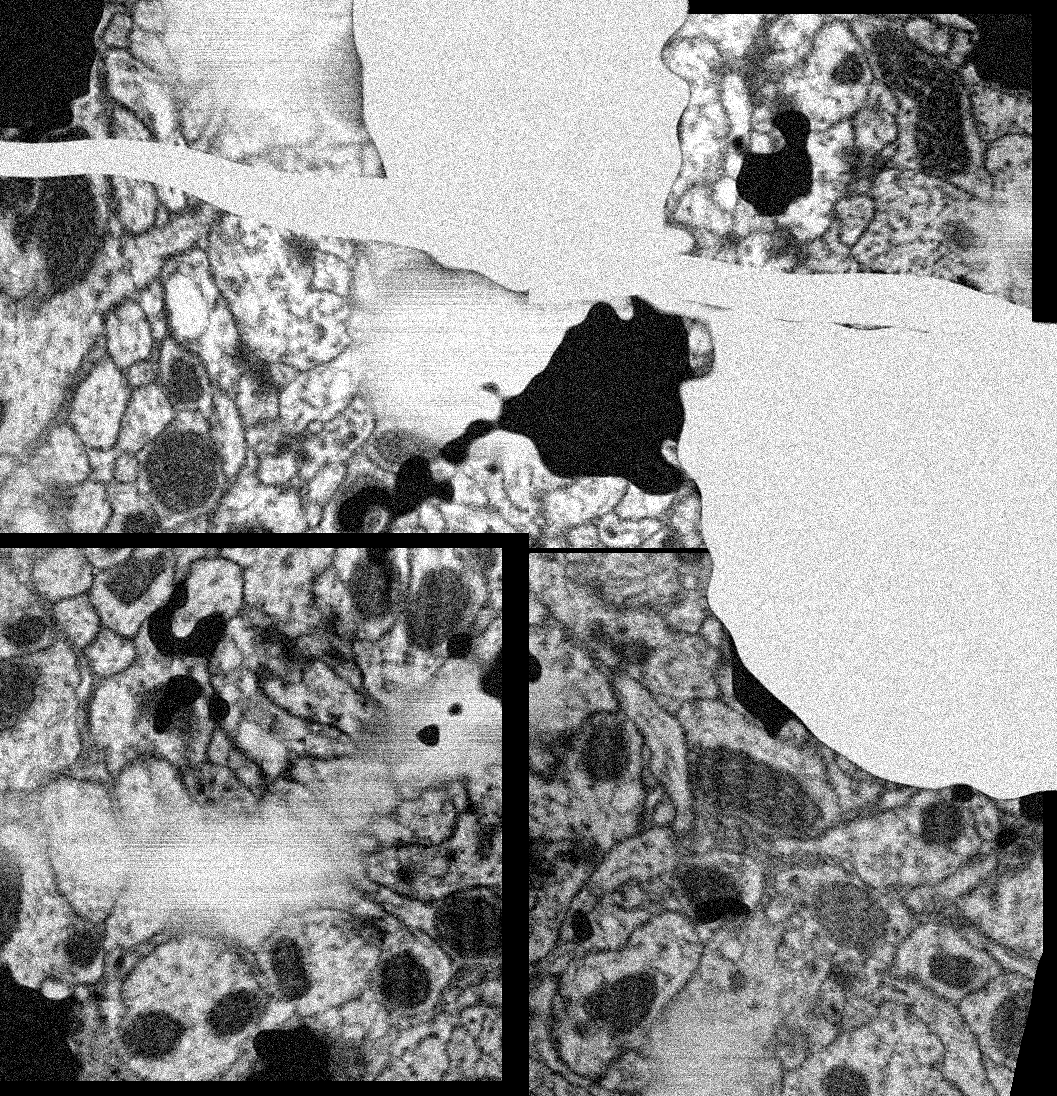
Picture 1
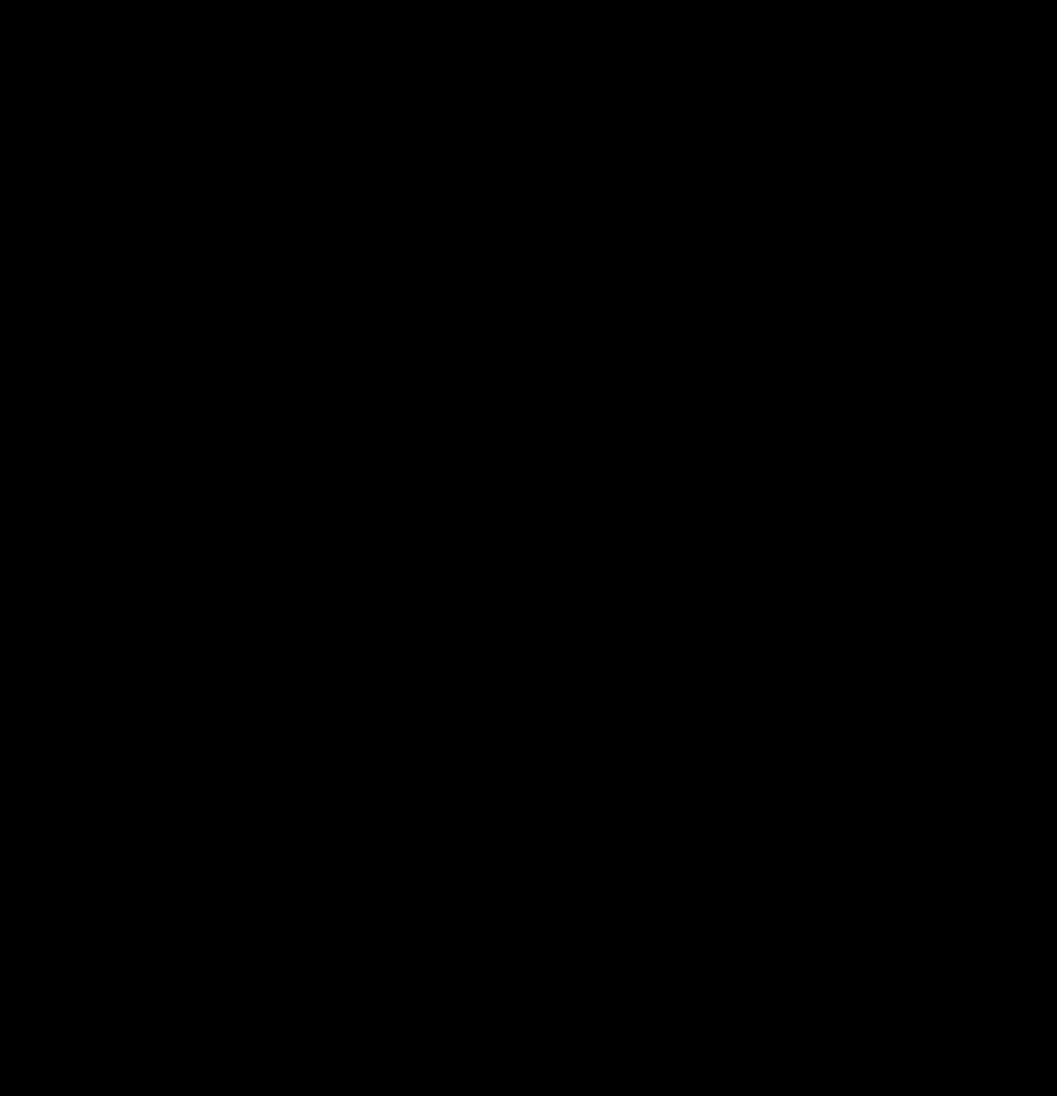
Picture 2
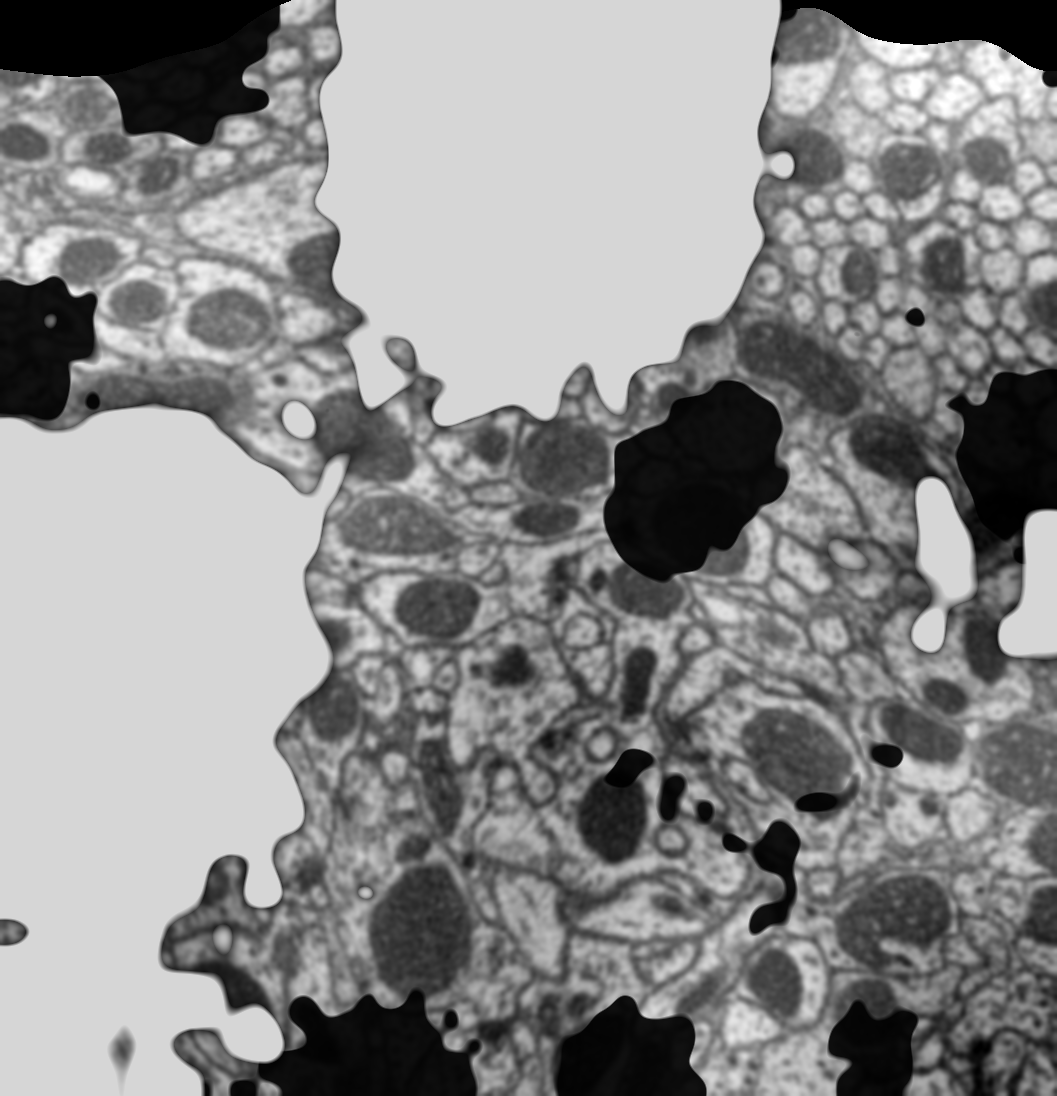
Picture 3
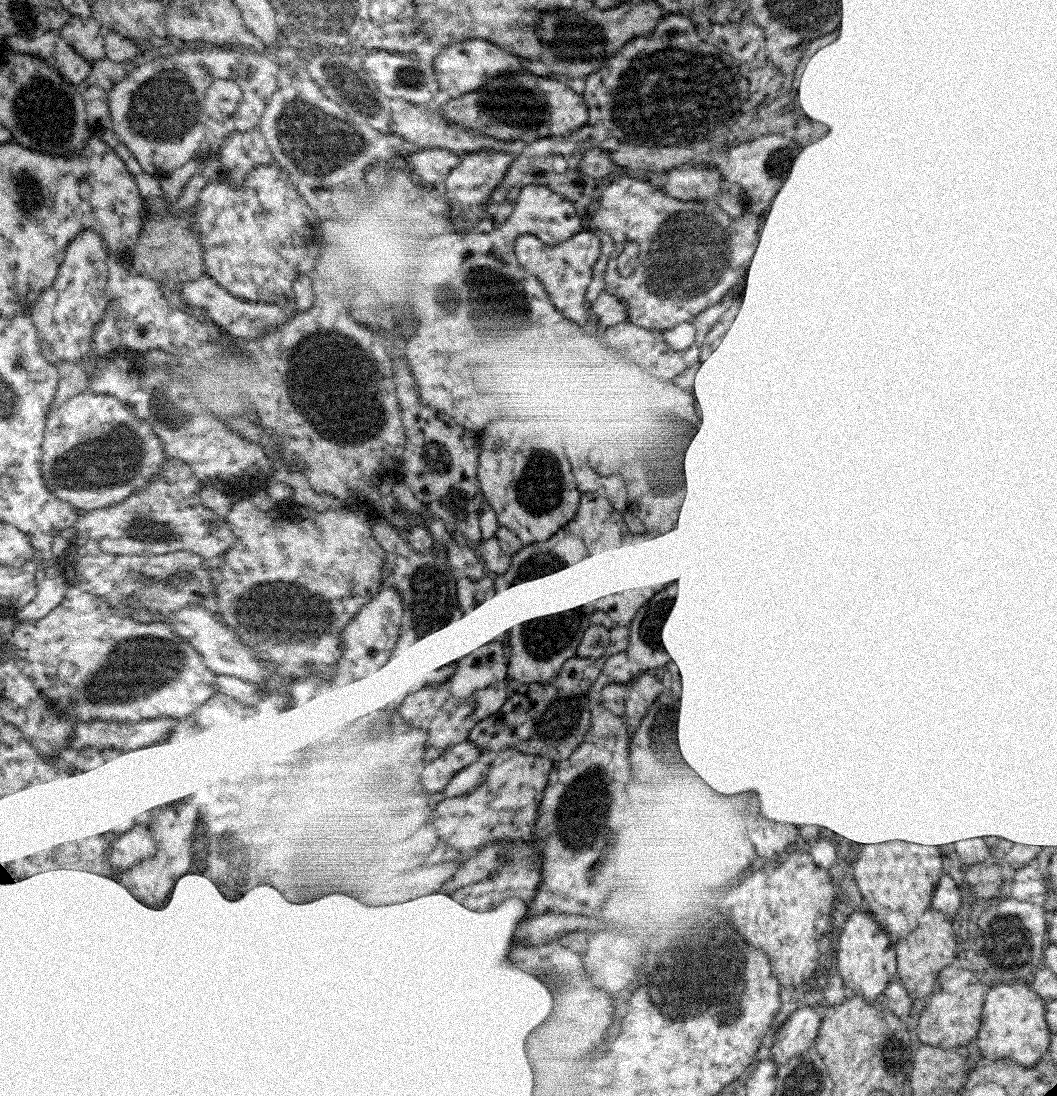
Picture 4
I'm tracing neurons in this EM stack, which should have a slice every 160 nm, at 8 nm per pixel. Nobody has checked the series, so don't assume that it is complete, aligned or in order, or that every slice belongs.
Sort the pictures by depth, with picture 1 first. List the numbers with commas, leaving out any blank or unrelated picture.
1, 4, 3

